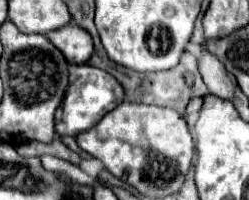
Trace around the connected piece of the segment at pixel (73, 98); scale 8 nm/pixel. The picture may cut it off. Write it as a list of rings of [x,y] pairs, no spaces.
[[[71,65],[69,67],[69,89],[65,93],[65,101],[61,103],[61,109],[57,109],[57,121],[55,121],[55,131],[63,135],[73,135],[77,137],[79,133],[89,131],[109,109],[115,109],[125,101],[125,89],[121,83],[109,75],[107,71],[93,67],[93,65]]]

